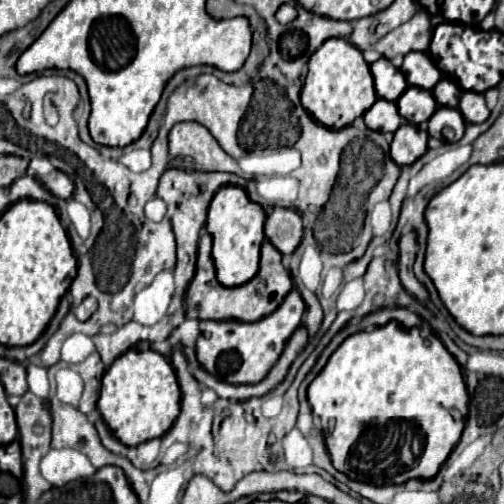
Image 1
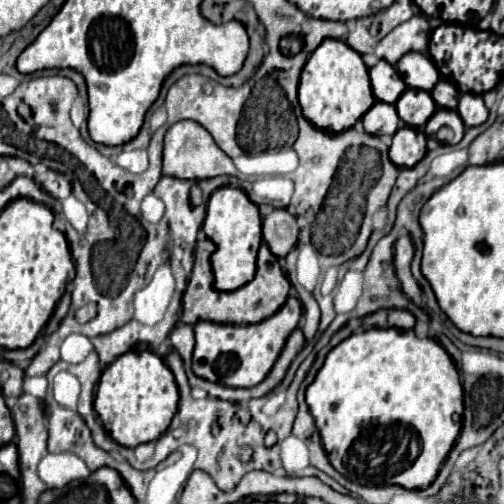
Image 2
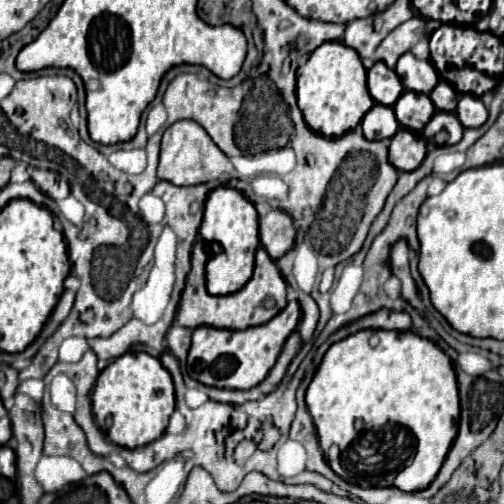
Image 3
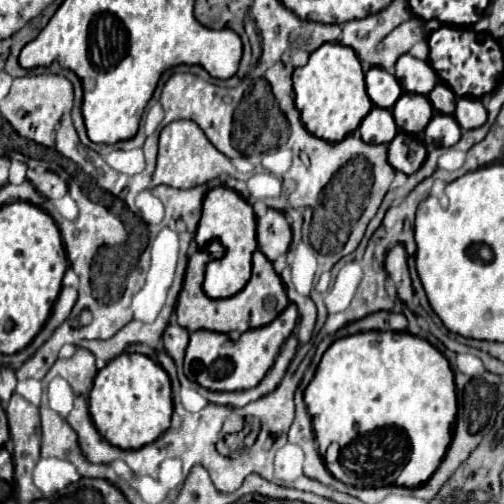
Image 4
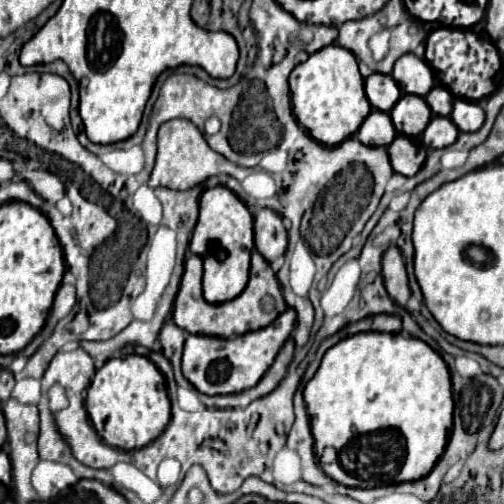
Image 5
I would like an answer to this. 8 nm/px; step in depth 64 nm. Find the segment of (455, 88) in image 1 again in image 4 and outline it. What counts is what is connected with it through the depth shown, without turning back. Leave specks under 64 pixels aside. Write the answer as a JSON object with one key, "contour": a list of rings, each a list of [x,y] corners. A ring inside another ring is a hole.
{"contour":[[[438,84],[430,94],[428,94],[432,106],[436,112],[442,112],[442,114],[452,114],[454,108],[456,108],[456,100],[458,96],[452,92],[452,88],[448,88],[448,84]]]}

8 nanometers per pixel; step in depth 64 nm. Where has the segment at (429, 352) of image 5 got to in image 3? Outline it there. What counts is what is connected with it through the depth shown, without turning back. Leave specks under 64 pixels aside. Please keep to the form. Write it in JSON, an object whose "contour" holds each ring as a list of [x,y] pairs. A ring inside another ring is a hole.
{"contour":[[[360,330],[336,344],[332,344],[328,348],[328,352],[322,358],[320,368],[316,370],[308,390],[306,390],[306,404],[308,404],[308,412],[314,420],[314,426],[318,430],[318,440],[320,440],[320,448],[326,454],[328,448],[332,444],[336,444],[340,448],[340,458],[338,462],[330,462],[332,470],[344,478],[350,484],[358,484],[358,486],[396,486],[404,492],[416,492],[416,490],[424,490],[430,486],[430,482],[436,478],[454,438],[458,432],[458,418],[460,418],[460,398],[458,398],[458,384],[456,384],[456,372],[452,366],[452,360],[428,338],[420,338],[410,330]]]}

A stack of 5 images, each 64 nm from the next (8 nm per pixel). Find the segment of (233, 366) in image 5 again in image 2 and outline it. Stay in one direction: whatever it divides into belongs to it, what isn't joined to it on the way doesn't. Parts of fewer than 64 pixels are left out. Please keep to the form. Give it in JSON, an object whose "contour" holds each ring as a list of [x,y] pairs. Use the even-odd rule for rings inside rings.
{"contour":[[[288,296],[280,312],[272,314],[268,320],[262,320],[258,324],[236,326],[236,324],[198,322],[194,326],[194,334],[196,334],[196,348],[192,358],[194,374],[210,382],[218,382],[224,386],[234,386],[234,388],[250,388],[260,384],[266,378],[266,374],[272,370],[288,336],[298,326],[300,316],[302,316],[300,300],[294,296]]]}

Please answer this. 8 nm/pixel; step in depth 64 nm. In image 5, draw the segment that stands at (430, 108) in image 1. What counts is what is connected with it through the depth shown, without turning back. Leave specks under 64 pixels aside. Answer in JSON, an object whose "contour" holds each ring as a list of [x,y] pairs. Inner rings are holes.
{"contour":[[[404,94],[390,110],[390,116],[398,134],[418,136],[432,120],[432,110],[428,108],[428,102],[422,96]]]}

